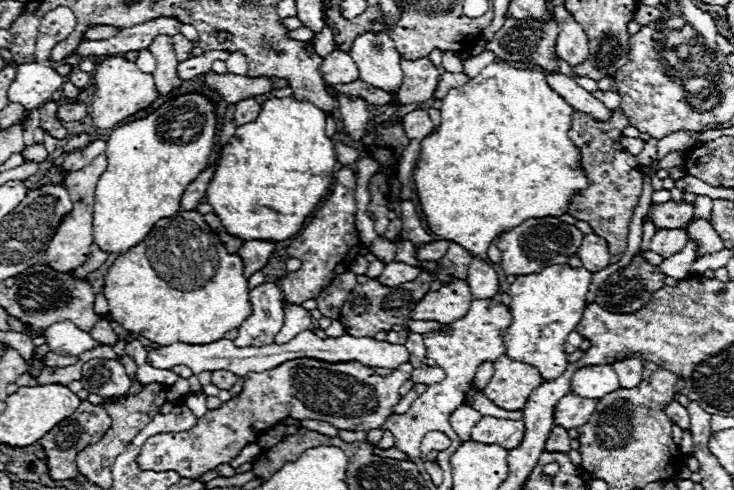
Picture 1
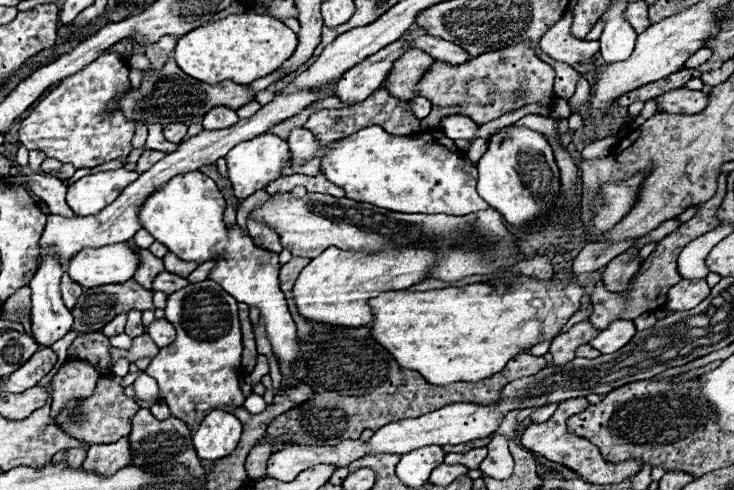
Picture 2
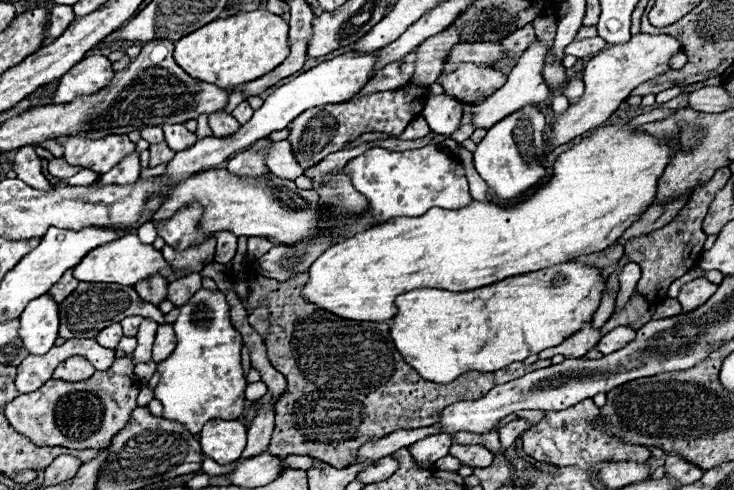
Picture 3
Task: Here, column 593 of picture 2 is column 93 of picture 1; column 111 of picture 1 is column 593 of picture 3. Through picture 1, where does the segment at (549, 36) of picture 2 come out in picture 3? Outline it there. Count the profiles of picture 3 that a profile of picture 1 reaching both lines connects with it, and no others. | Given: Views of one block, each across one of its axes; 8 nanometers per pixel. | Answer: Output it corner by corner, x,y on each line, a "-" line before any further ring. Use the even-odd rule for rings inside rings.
596,36
596,38
584,38
584,40
574,40
564,48
566,56
576,56
576,58
588,58
588,56
596,56
598,52
602,52
606,48
606,42

